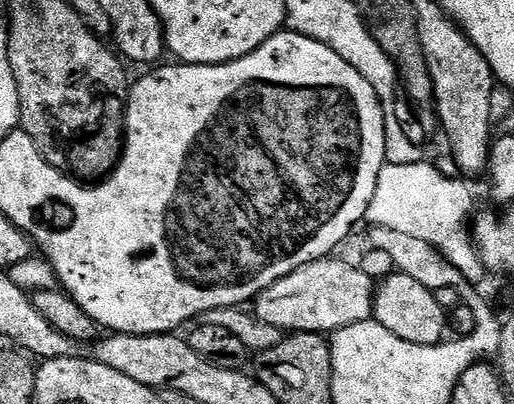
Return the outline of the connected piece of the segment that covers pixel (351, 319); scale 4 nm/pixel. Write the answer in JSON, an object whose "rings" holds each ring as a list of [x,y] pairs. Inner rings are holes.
{"rings":[[[335,259],[315,260],[311,264],[301,266],[295,272],[290,272],[285,278],[273,282],[273,286],[269,286],[261,295],[255,297],[253,301],[255,316],[261,318],[261,322],[269,322],[269,326],[283,329],[287,334],[292,332],[330,334],[337,331],[338,328],[353,326],[357,322],[372,319],[375,311],[376,281],[354,263],[353,265],[346,264],[343,260]]]}

